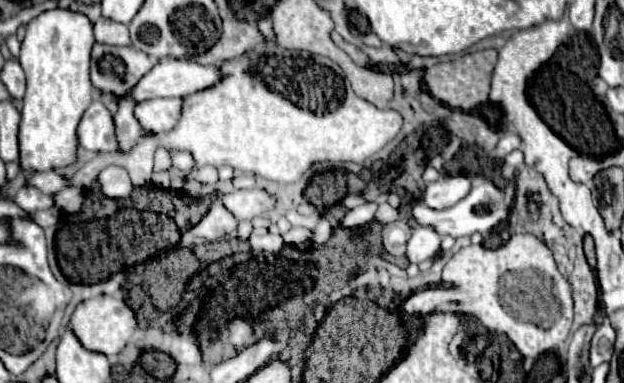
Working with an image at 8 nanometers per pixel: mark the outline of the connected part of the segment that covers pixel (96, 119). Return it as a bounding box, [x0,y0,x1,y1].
[77,101,117,151]

